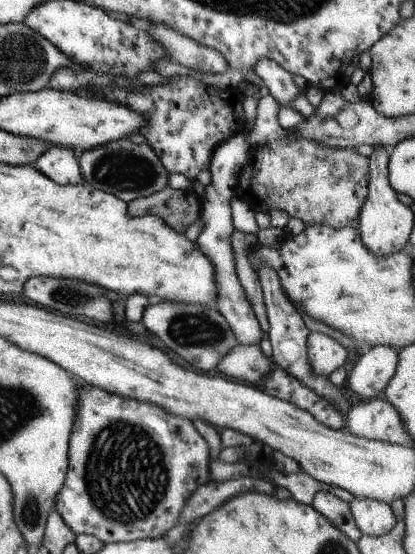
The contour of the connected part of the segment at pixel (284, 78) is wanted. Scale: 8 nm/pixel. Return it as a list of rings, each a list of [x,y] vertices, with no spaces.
[[[258,58],[250,71],[259,77],[260,83],[266,86],[268,93],[280,106],[290,105],[290,102],[297,95],[300,95],[298,88],[294,86],[290,78],[290,74],[272,59]]]

